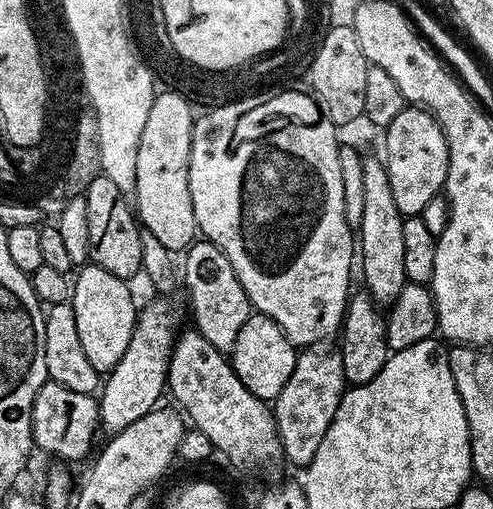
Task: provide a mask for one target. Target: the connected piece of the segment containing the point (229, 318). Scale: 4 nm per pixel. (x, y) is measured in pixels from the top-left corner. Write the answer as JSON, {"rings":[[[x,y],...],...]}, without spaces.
{"rings":[[[195,241],[184,252],[185,275],[183,271],[183,287],[189,290],[189,307],[193,310],[192,326],[197,332],[215,345],[215,349],[229,353],[235,345],[235,337],[239,337],[239,329],[250,317],[251,304],[243,285],[239,285],[239,277],[235,277],[235,269],[231,269],[231,261],[217,247],[208,241]]]}

